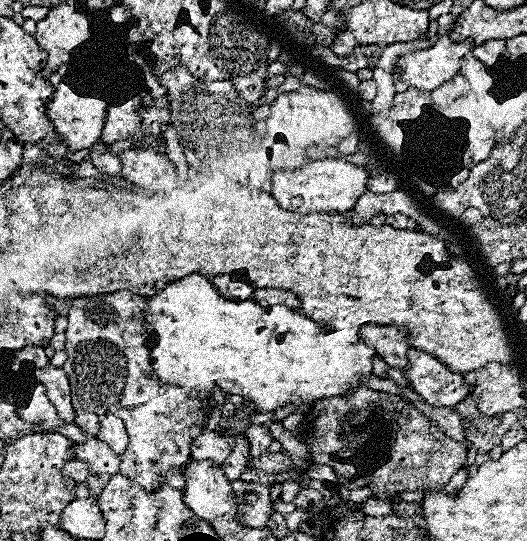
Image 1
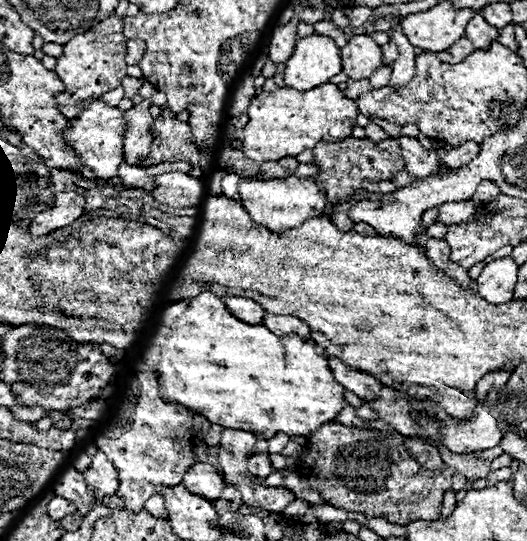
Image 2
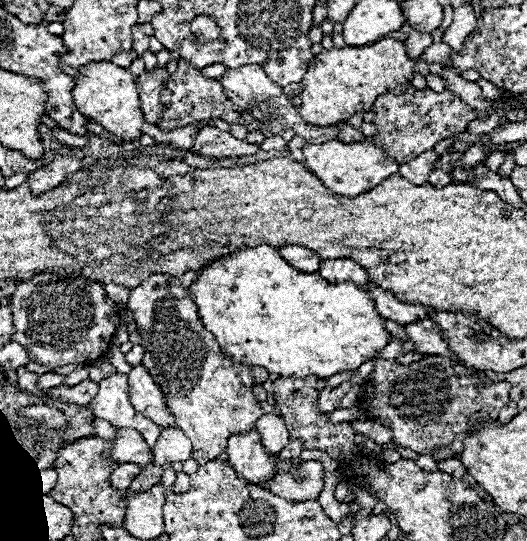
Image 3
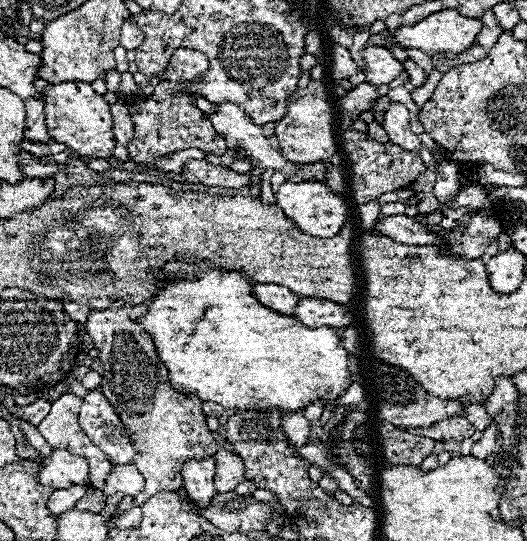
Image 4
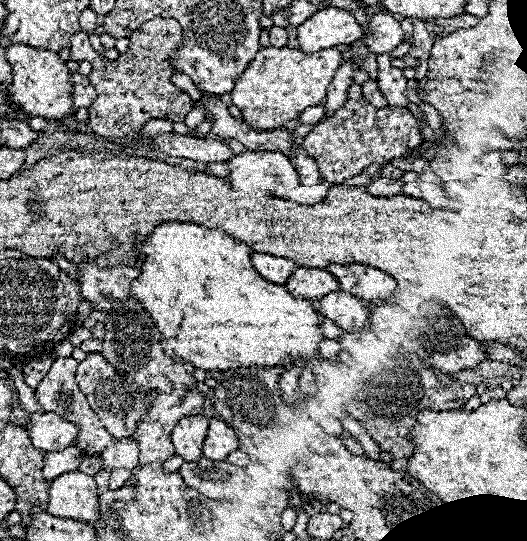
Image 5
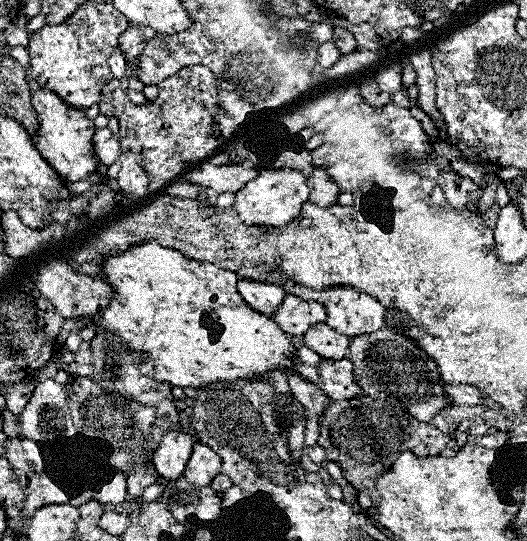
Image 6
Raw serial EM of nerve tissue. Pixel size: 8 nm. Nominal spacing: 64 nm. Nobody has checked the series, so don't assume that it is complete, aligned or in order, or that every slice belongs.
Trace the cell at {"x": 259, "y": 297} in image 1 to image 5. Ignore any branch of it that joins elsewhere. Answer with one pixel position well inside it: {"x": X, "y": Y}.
{"x": 304, "y": 284}

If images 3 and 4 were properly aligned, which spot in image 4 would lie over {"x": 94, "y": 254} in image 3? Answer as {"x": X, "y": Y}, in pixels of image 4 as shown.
{"x": 58, "y": 278}

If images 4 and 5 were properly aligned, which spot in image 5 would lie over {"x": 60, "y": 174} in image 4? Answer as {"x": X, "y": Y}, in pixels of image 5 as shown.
{"x": 28, "y": 140}

